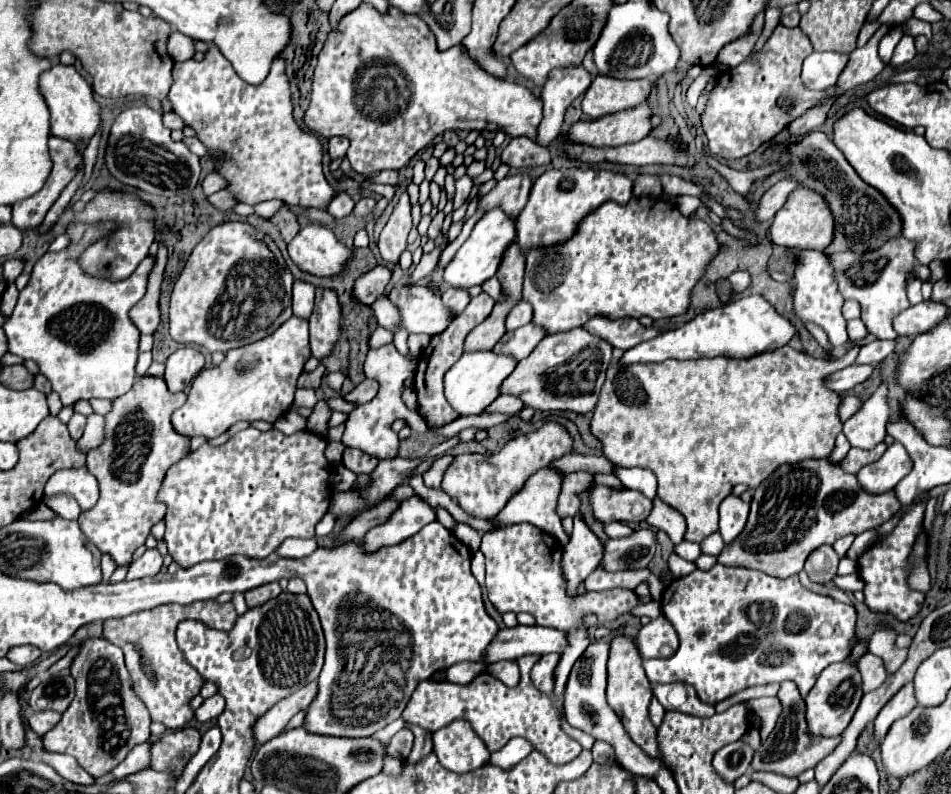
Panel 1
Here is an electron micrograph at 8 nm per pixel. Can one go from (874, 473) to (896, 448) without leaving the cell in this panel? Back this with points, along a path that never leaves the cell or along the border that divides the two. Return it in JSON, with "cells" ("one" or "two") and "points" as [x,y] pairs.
{"cells":"one","points":[[885,462]]}

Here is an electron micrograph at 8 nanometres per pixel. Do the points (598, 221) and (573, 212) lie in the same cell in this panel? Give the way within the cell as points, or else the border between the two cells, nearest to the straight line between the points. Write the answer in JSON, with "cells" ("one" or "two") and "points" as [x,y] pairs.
{"cells":"two","points":[[554,247],[570,241],[576,234],[582,219],[593,213],[604,203],[613,201],[620,205],[627,205],[631,199]]}

